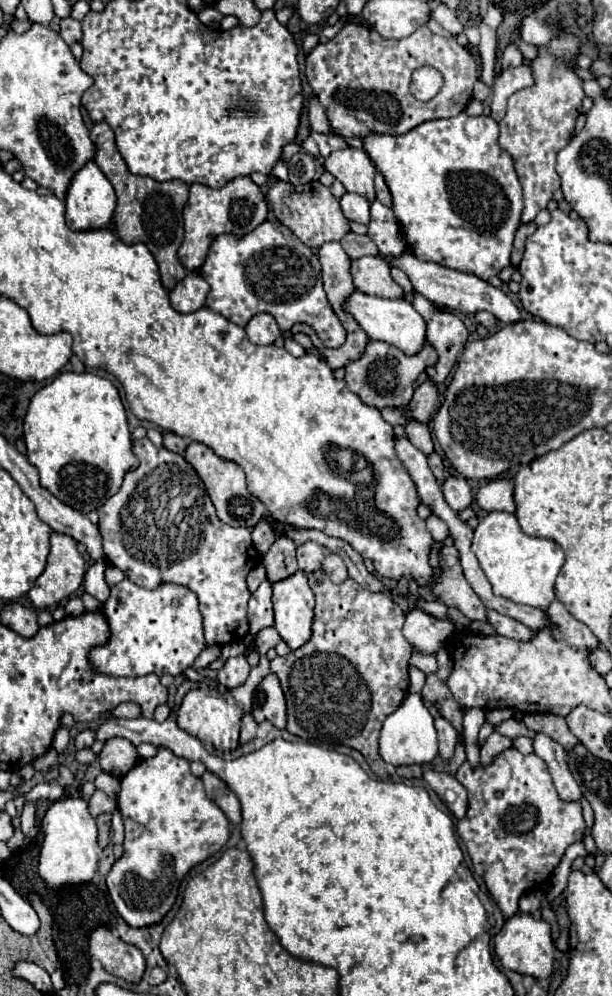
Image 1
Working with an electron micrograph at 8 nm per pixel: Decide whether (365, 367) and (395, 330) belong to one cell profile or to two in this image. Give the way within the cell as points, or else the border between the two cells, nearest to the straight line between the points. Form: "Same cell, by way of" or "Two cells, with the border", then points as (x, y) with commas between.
Two cells, with the border (370, 340), (384, 341), (389, 343), (389, 345), (393, 345), (393, 347), (397, 347), (405, 355), (410, 356), (416, 355), (421, 351), (426, 342)

